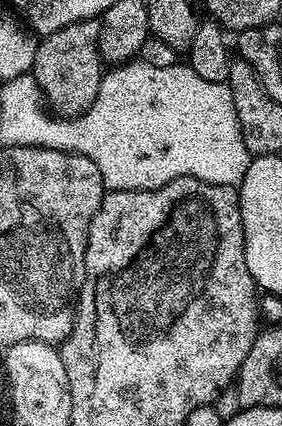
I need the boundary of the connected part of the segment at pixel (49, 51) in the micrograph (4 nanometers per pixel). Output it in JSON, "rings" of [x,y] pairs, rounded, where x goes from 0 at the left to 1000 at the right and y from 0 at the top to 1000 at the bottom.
{"rings":[[[344,45],[287,47],[199,70],[177,85],[145,87],[113,176],[195,256],[234,268],[273,268],[340,230],[369,176],[369,143],[348,115],[358,68]]]}

